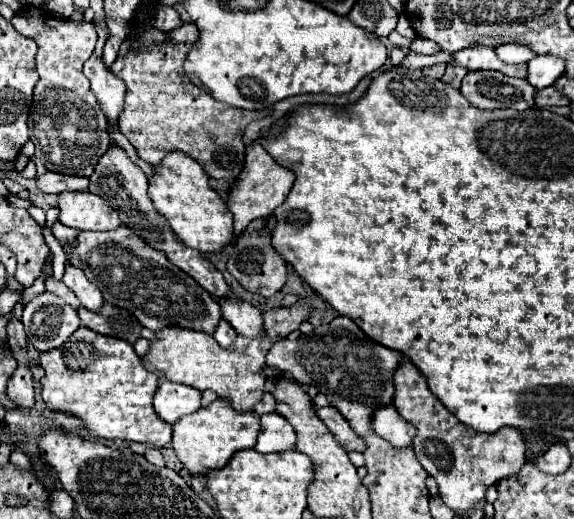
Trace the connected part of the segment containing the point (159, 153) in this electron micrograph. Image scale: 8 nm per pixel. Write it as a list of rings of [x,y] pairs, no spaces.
[[[183,23],[169,33],[165,45],[151,51],[129,51],[127,57],[117,57],[111,71],[123,79],[127,87],[125,111],[119,123],[123,135],[143,161],[157,167],[171,151],[183,151],[209,175],[211,189],[227,199],[229,187],[243,167],[243,133],[251,121],[263,117],[263,111],[243,111],[223,105],[187,79],[183,63],[197,41],[199,29],[193,23]]]

